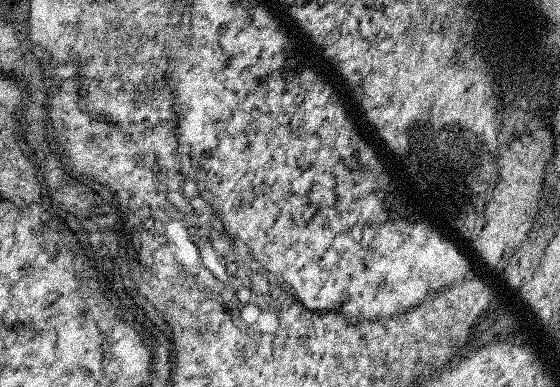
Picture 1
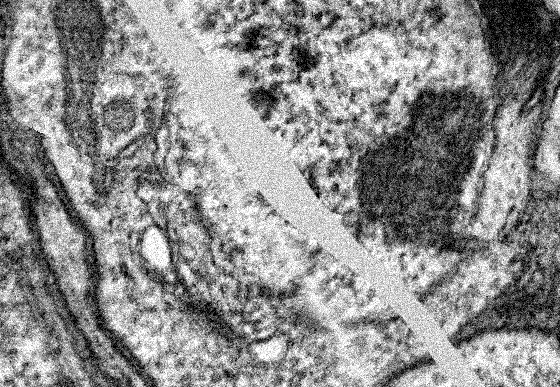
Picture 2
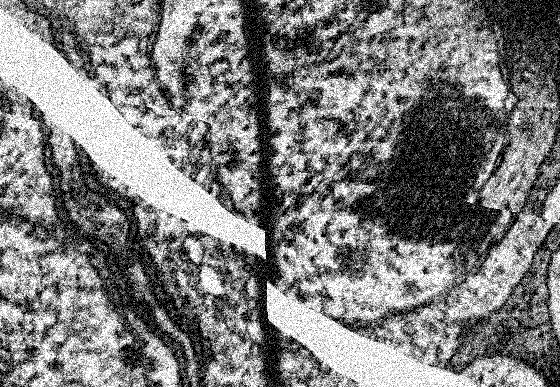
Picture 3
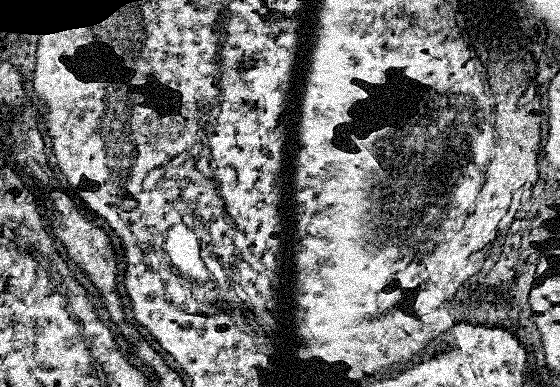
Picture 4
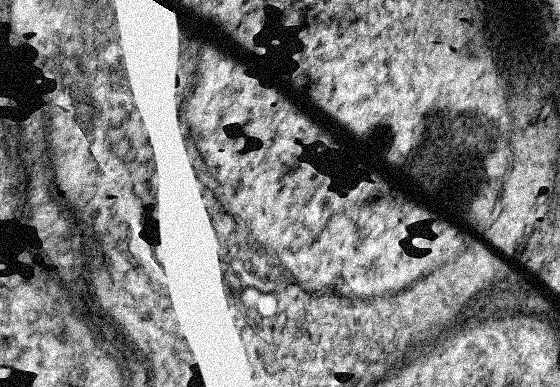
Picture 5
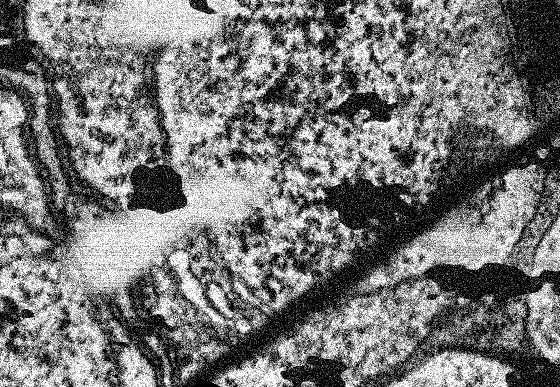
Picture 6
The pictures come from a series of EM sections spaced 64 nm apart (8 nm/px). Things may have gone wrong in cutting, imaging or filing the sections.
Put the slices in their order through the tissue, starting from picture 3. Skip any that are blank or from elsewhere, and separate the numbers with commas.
3, 6, 1, 5, 4, 2

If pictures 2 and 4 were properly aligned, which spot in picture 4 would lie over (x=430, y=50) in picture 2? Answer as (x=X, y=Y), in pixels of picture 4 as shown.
(x=405, y=52)

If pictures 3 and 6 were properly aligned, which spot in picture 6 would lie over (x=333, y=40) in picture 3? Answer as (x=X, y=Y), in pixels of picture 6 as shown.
(x=377, y=76)

